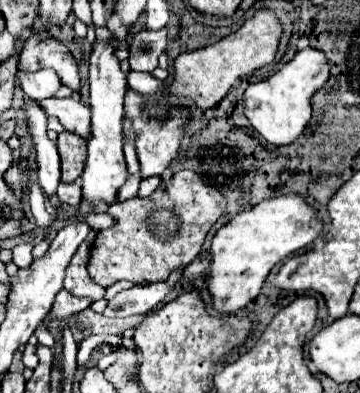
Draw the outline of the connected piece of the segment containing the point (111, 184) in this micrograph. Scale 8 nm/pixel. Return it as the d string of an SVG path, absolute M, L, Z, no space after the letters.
M95 42L89 64L89 84L91 84L91 136L87 140L87 160L83 178L83 200L89 202L91 214L109 212L111 204L115 204L119 188L125 184L129 172L123 156L123 94L127 90L127 76L119 68L119 60L113 56L115 48L107 42Z

